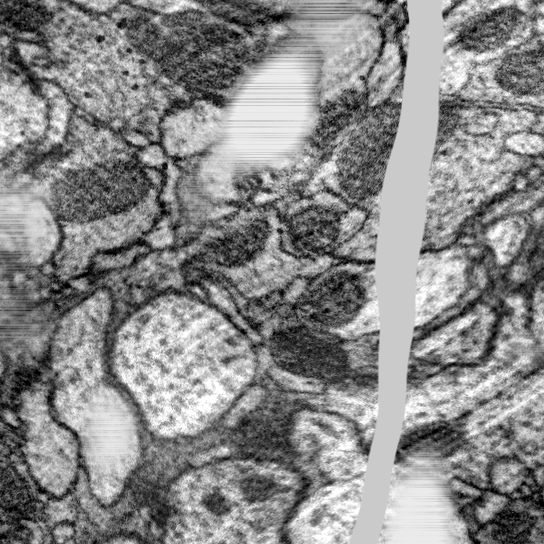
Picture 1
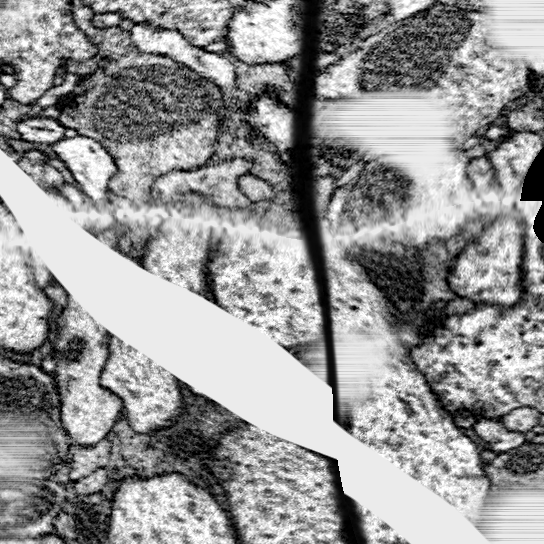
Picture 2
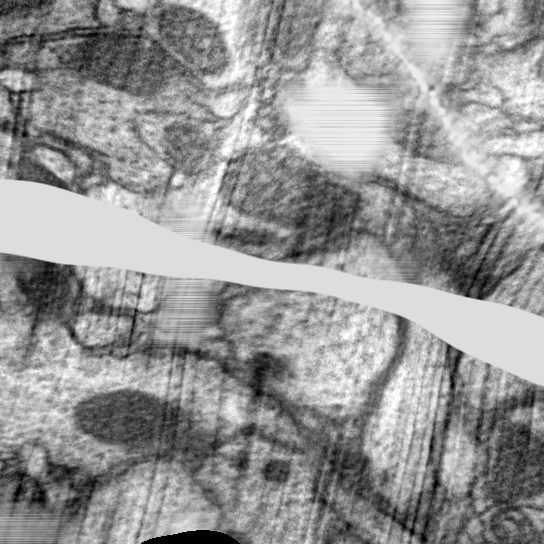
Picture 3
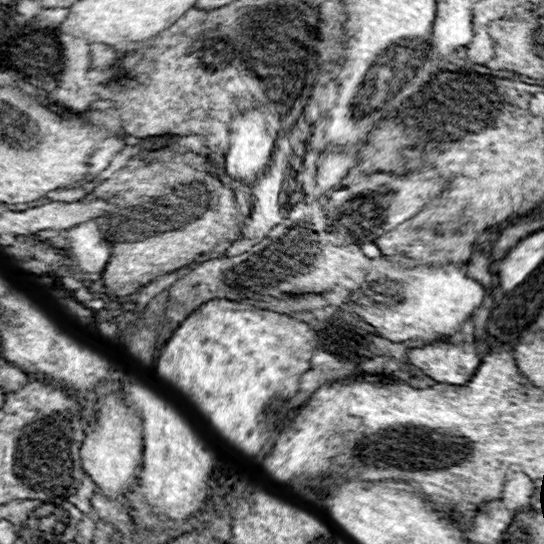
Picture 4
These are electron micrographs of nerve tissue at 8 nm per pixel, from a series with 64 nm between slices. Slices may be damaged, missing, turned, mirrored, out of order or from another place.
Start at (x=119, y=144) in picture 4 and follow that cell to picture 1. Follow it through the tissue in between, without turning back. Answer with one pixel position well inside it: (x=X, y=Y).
(x=59, y=118)

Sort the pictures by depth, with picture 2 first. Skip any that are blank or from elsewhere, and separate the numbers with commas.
2, 1, 4, 3

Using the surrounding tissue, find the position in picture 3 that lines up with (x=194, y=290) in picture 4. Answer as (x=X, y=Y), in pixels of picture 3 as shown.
(x=388, y=219)

